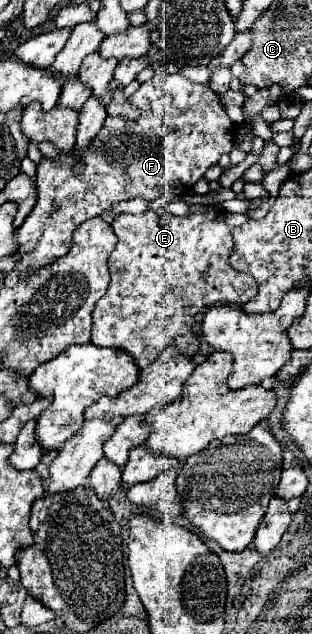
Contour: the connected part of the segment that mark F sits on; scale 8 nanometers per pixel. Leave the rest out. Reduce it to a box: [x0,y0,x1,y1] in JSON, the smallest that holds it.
[16,66,236,276]

